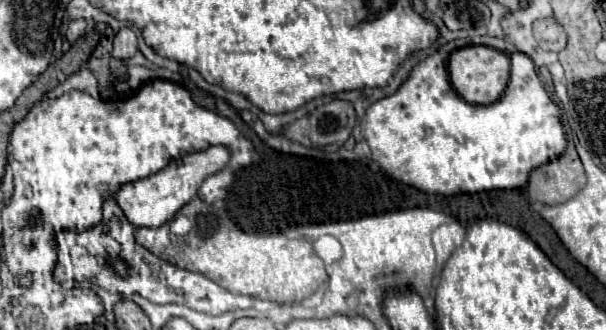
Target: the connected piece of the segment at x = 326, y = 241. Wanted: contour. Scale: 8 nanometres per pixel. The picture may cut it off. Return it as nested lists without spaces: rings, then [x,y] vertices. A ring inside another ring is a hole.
[[[321,236],[321,238],[305,238],[313,244],[315,254],[325,262],[325,274],[327,274],[327,266],[331,266],[335,260],[341,258],[341,246],[335,238],[331,236]]]

